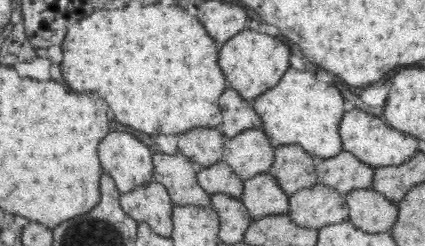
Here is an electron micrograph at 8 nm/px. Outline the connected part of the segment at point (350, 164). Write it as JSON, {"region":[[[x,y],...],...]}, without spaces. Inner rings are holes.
{"region":[[[348,151],[326,160],[317,159],[315,168],[318,183],[338,190],[343,196],[354,189],[372,188],[374,168]]]}

